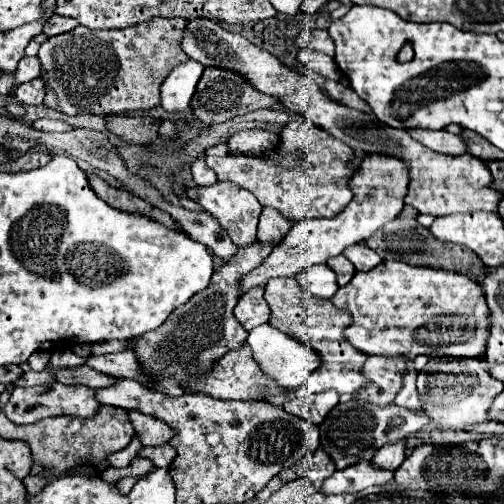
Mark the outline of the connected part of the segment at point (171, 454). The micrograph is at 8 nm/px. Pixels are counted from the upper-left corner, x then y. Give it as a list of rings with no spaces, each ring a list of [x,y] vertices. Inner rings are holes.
[[[172,445],[142,447],[142,449],[138,451],[138,457],[146,457],[146,459],[150,459],[150,461],[154,463],[154,467],[156,467],[156,469],[160,469],[160,467],[168,469],[168,467],[170,467],[170,463],[172,463],[172,461],[174,461],[174,457],[176,457],[176,449],[174,449]]]

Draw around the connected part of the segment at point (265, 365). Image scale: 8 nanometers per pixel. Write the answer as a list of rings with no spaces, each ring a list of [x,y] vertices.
[[[268,323],[252,329],[248,333],[246,341],[252,347],[254,357],[256,357],[258,365],[262,367],[262,371],[268,373],[272,379],[276,379],[276,383],[282,387],[290,387],[290,389],[302,387],[304,381],[308,379],[308,375],[320,367],[320,355],[308,343],[296,341],[296,339],[284,335],[282,331],[278,331],[276,327],[272,327]]]

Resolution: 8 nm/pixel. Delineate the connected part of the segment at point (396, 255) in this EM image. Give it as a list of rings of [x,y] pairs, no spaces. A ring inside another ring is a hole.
[[[404,207],[400,211],[400,217],[396,217],[396,221],[384,225],[384,229],[380,229],[378,237],[386,237],[382,241],[378,241],[378,251],[382,253],[382,257],[390,257],[392,251],[392,259],[396,261],[404,261],[408,265],[426,265],[426,267],[438,267],[438,269],[450,269],[450,271],[458,271],[462,275],[472,275],[472,279],[480,281],[486,275],[486,267],[484,263],[470,253],[470,249],[462,247],[462,245],[444,245],[440,241],[436,241],[432,235],[428,235],[430,231],[426,227],[420,227],[416,221],[416,209],[412,207]],[[390,237],[390,241],[388,241]],[[382,243],[382,245],[380,245]]]

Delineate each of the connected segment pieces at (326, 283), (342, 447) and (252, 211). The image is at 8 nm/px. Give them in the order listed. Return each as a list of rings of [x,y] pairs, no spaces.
[[[312,265],[296,275],[296,281],[306,287],[312,295],[322,299],[332,299],[338,291],[336,275],[328,265]]]
[[[352,397],[346,403],[338,403],[324,423],[320,425],[320,447],[334,459],[336,469],[346,469],[360,459],[372,459],[374,453],[390,439],[404,439],[410,433],[420,431],[428,423],[428,415],[420,411],[412,411],[400,405],[372,405],[370,401],[360,401]]]
[[[216,181],[216,185],[208,185],[208,187],[188,187],[184,193],[188,199],[200,203],[230,235],[230,239],[244,247],[256,241],[256,227],[258,227],[258,217],[260,217],[260,203],[256,201],[256,197],[250,191],[244,191],[244,187],[234,185],[230,181]]]

